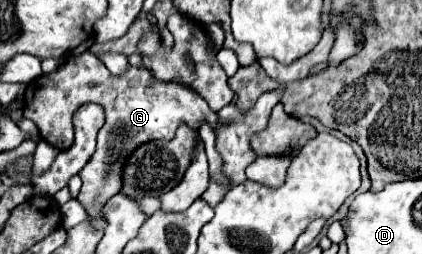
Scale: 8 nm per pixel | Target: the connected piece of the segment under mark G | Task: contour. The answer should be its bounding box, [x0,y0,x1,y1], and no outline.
[23,51,218,217]

